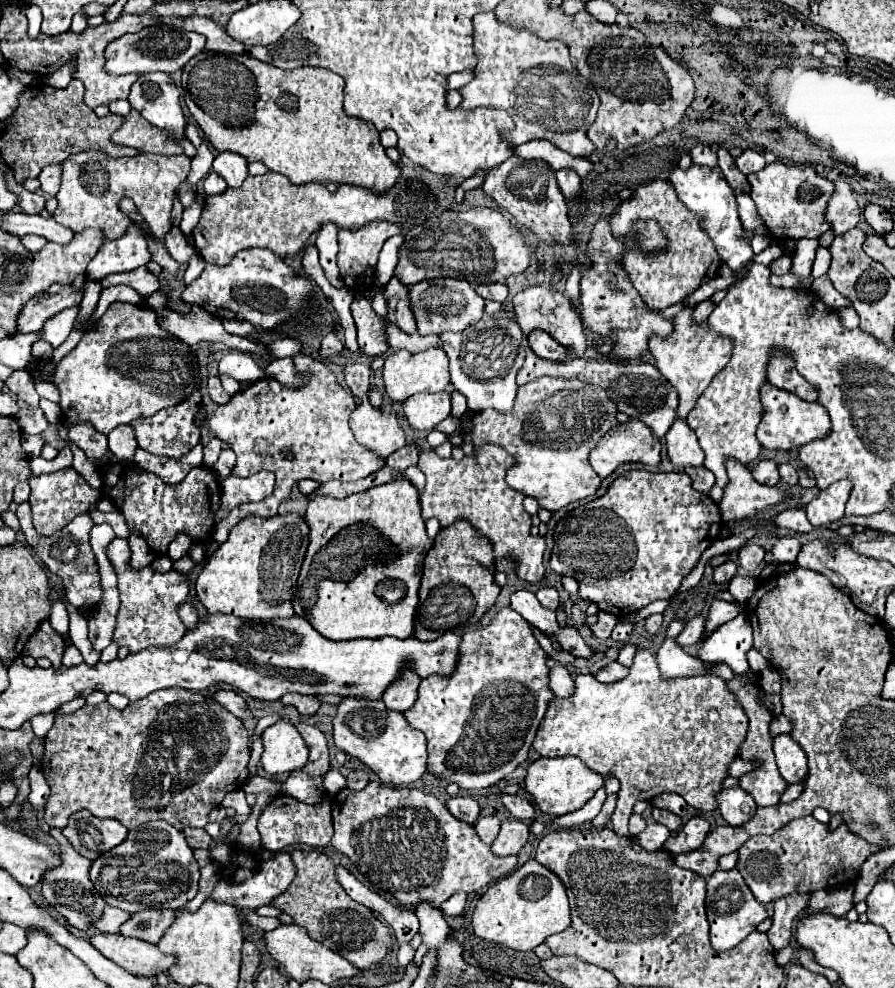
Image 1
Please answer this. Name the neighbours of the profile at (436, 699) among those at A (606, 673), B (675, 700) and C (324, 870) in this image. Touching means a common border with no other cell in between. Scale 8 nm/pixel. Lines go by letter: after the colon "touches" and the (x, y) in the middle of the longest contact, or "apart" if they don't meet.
A: apart
B: touches (541, 720)
C: apart

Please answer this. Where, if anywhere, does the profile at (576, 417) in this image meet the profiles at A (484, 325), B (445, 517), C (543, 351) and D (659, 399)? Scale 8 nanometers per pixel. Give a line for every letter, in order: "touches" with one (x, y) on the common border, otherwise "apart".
A: touches (498, 409)
B: touches (509, 468)
C: apart
D: touches (581, 381)

